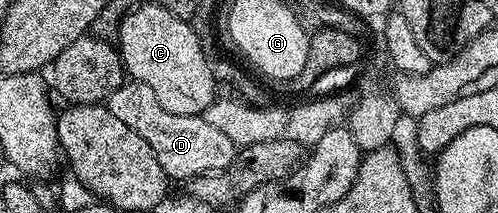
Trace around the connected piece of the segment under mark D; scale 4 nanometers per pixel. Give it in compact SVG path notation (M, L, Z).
M127 80L119 89L112 91L104 104L112 111L112 115L116 115L116 119L132 127L132 131L136 131L136 135L140 135L140 139L152 147L167 178L174 180L175 177L186 183L195 177L205 177L207 173L220 171L234 161L236 147L232 139L226 138L217 127L212 127L205 116L174 115L166 111L157 102L155 92L145 83Z

